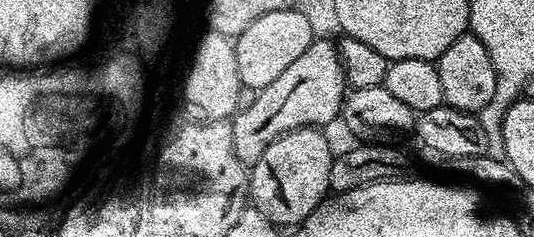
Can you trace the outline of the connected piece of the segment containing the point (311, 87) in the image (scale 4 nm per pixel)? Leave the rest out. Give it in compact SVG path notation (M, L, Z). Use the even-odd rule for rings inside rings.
M317 39L308 49L308 53L304 57L300 57L300 61L296 61L296 65L290 67L288 72L288 80L290 79L290 88L283 93L279 99L274 99L262 112L258 115L255 123L250 123L241 132L235 134L234 144L238 150L240 161L247 165L253 165L260 161L260 157L268 150L268 148L277 142L278 139L289 134L290 131L299 131L302 127L325 128L325 123L330 123L334 118L341 116L344 111L344 104L348 99L348 84L346 82L346 71L342 67L342 56L339 48L335 46L329 39Z

